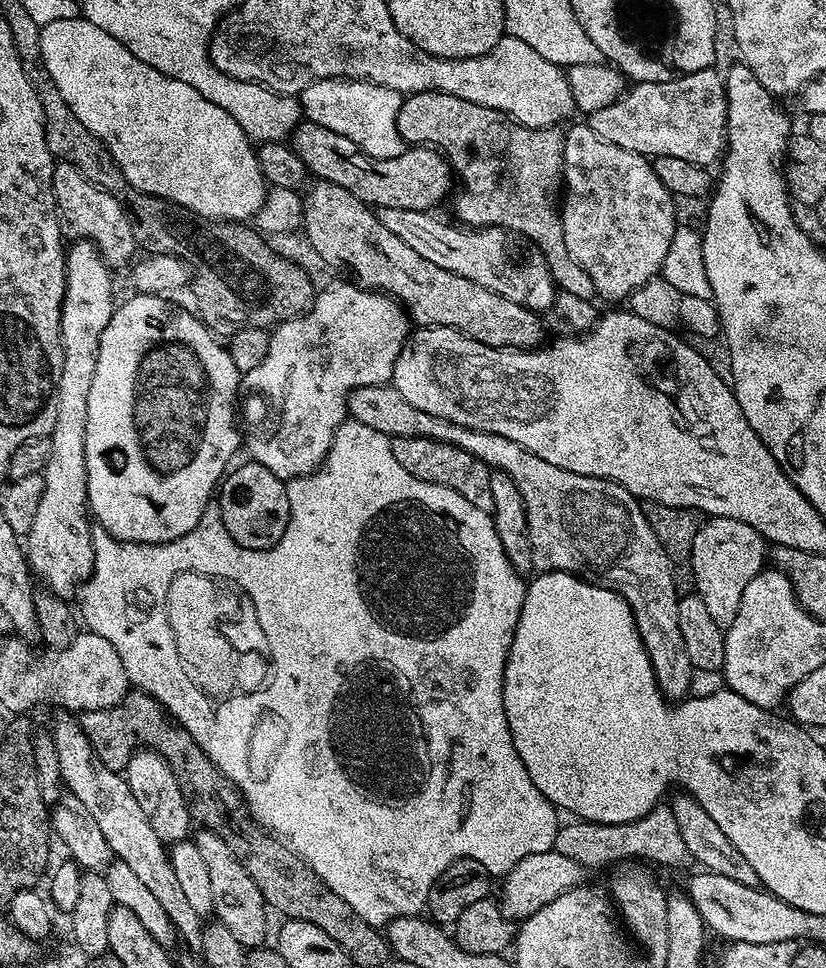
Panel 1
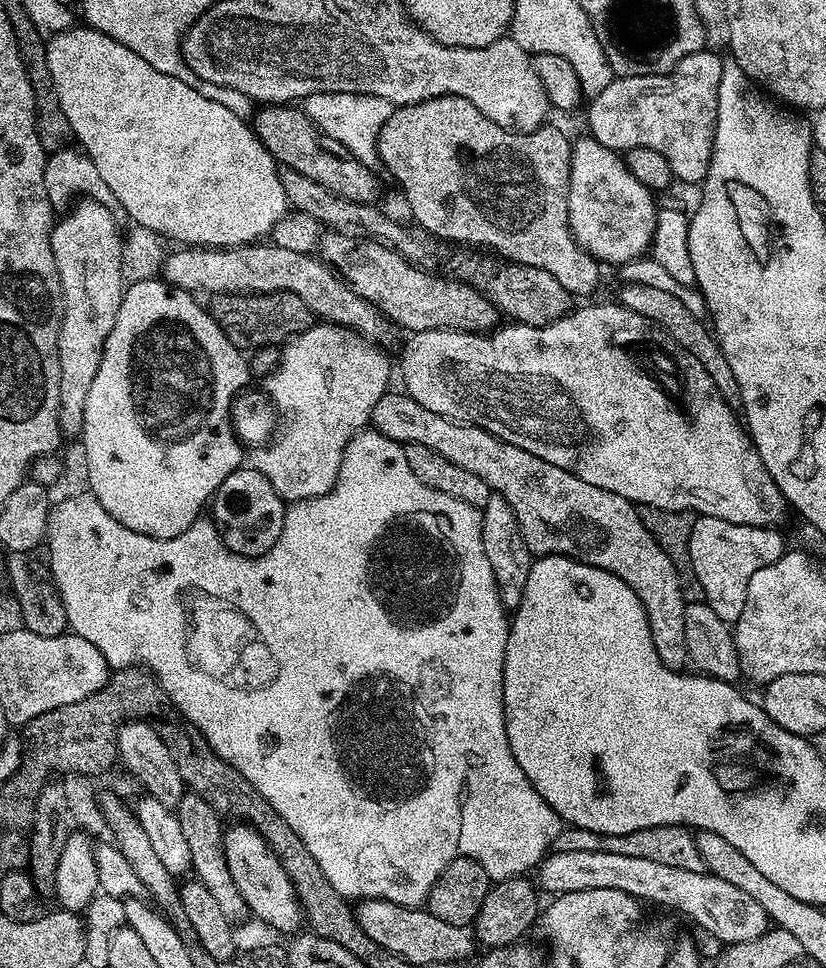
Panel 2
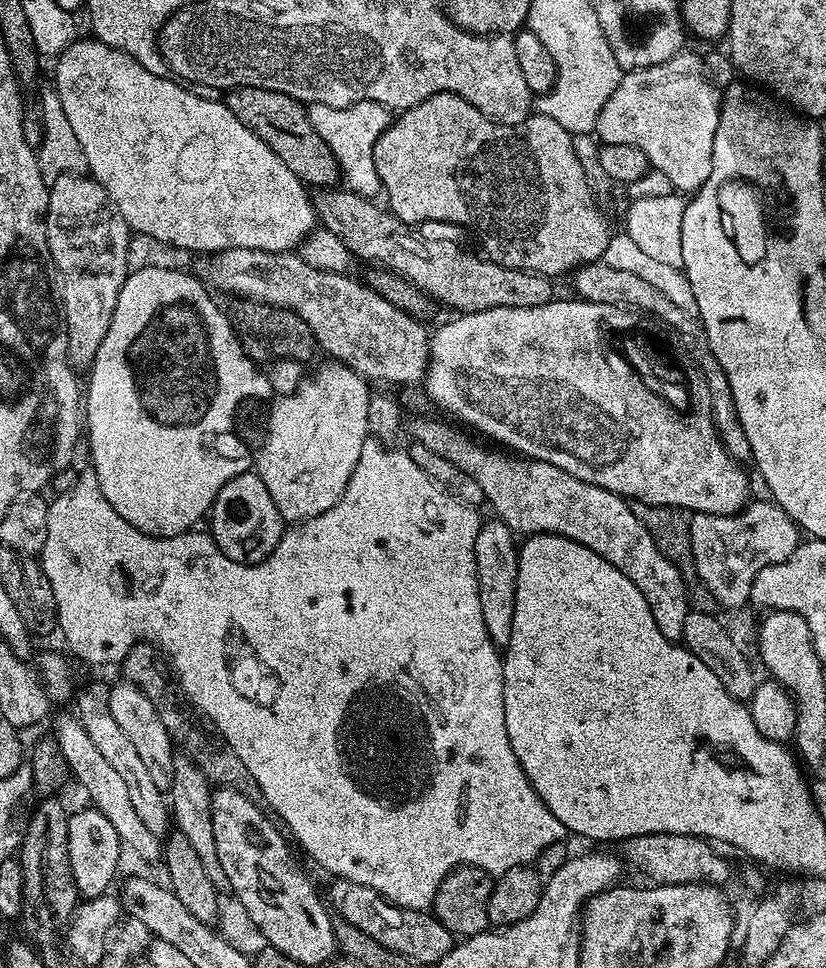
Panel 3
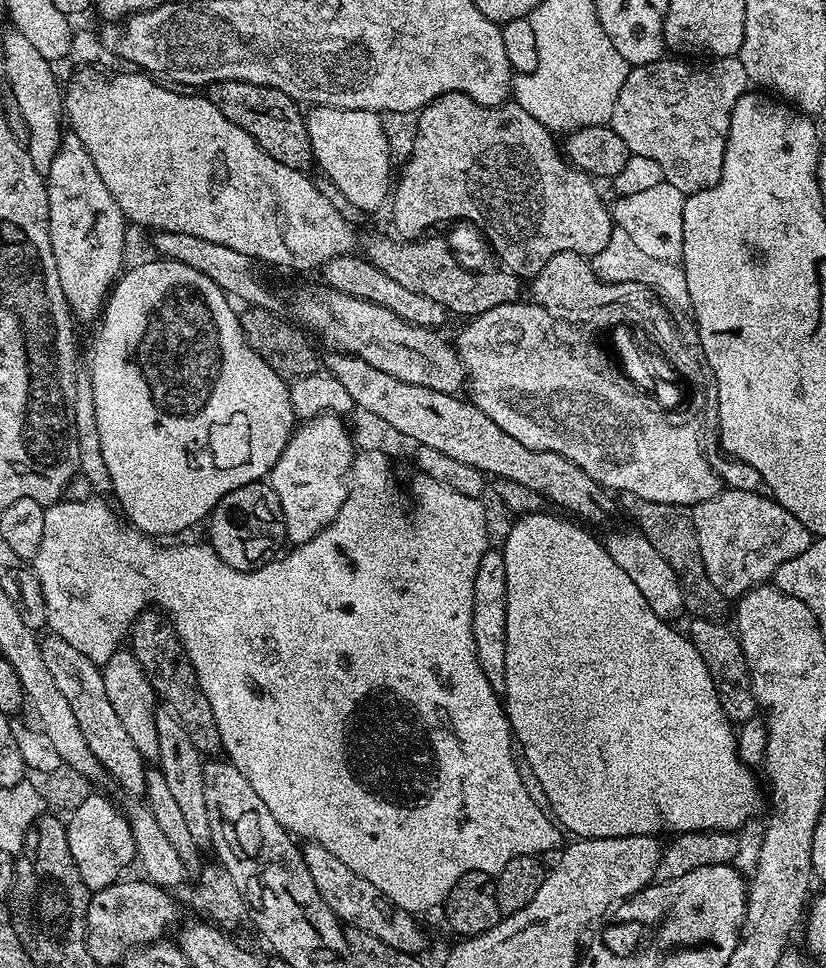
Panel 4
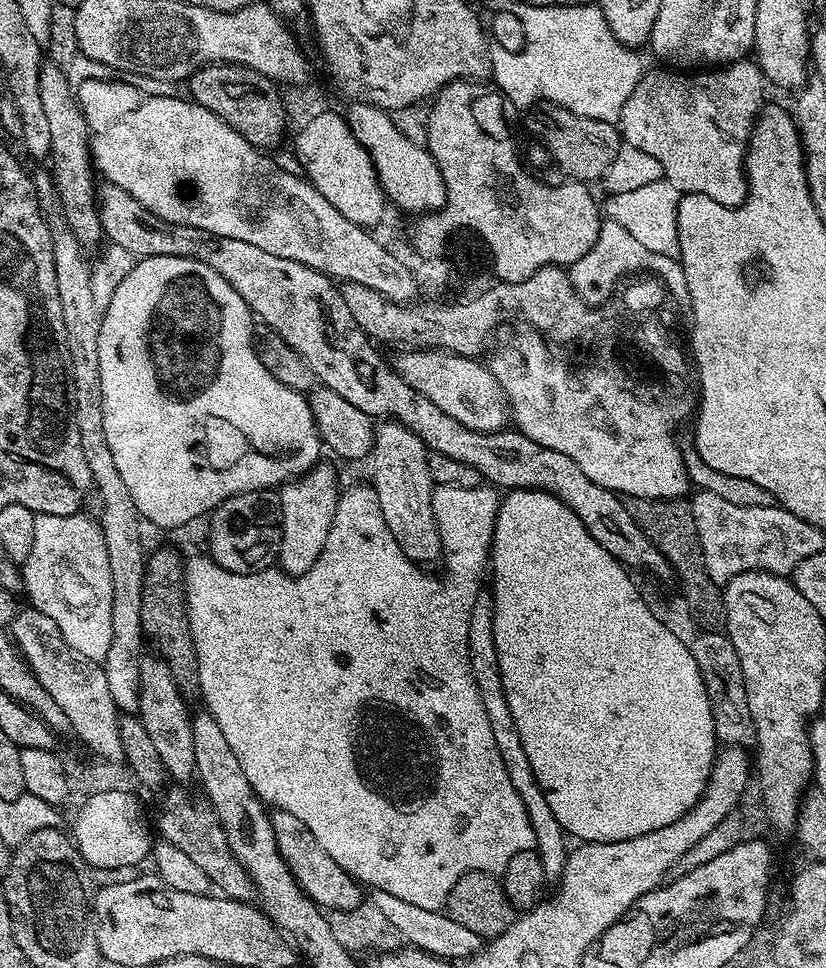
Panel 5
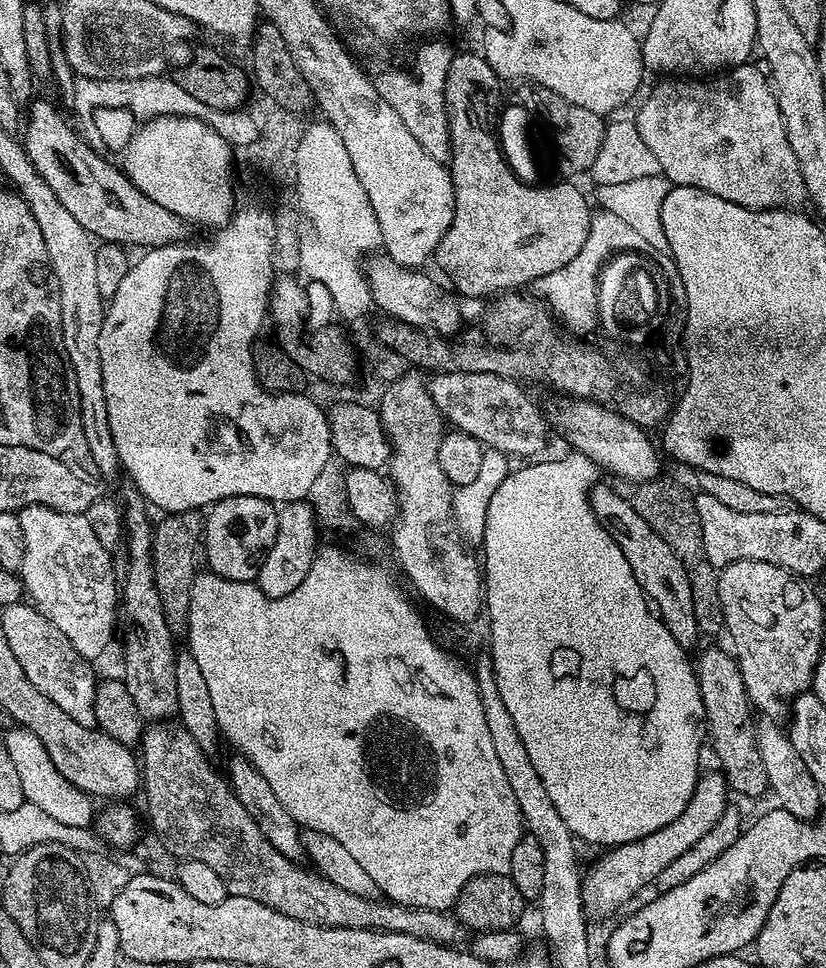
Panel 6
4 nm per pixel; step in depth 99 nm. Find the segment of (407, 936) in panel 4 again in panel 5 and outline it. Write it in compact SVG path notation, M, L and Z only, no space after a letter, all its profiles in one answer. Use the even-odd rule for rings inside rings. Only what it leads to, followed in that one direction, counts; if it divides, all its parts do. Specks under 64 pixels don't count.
M279 810L273 811L270 817L278 852L289 867L290 874L297 880L297 886L313 903L329 913L353 911L362 903L361 885L350 873L342 870L342 866L338 866L338 862L334 862L334 858L326 854L326 850L322 850L318 838L310 834L310 830L300 819L294 818L294 814L286 814Z

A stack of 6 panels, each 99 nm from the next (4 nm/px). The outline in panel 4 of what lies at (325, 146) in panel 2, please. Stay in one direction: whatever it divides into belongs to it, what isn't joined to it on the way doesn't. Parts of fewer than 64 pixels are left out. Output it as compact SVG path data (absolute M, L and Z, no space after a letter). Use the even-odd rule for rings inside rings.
M223 80L207 85L206 95L210 102L214 102L214 106L222 110L226 118L230 118L230 122L234 122L234 126L242 126L242 130L246 130L246 134L250 134L250 138L254 138L254 142L258 142L258 146L266 150L266 154L270 154L270 158L291 168L308 170L308 167L313 167L305 113L301 105L282 94L282 90L250 82Z

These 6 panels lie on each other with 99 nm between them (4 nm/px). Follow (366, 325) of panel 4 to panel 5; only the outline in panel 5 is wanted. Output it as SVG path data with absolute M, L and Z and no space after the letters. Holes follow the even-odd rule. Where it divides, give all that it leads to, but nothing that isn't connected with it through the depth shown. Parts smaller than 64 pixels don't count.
M417 348L415 350L404 350L401 353L396 364L394 360L395 372L414 390L418 390L418 394L430 398L430 402L434 402L434 406L438 406L438 410L450 414L450 418L458 418L458 422L462 422L462 426L470 426L470 430L499 432L509 423L510 409L502 386L483 363L479 364L481 362L479 359L471 356L459 356L439 348Z

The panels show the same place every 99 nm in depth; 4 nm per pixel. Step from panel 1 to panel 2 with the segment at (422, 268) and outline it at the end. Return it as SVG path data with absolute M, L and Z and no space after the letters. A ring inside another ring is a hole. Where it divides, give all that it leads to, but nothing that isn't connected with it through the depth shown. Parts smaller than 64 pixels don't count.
M325 231L320 237L318 256L349 288L375 304L397 329L405 328L405 333L449 328L455 332L487 334L501 323L501 313L476 288L463 280L447 280L444 276L423 272L420 269L423 267L371 238L357 238L351 232Z

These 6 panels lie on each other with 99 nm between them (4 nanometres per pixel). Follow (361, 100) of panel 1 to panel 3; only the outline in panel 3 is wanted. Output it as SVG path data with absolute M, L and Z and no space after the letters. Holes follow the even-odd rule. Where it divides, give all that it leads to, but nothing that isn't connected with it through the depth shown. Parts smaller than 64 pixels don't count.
M363 100L345 108L310 104L307 105L307 109L314 130L318 130L322 142L326 142L326 146L330 146L330 150L338 162L343 183L348 183L345 185L360 196L379 197L382 189L378 170L374 170L374 146L378 142L378 138L388 128L390 123L389 109L373 100Z

